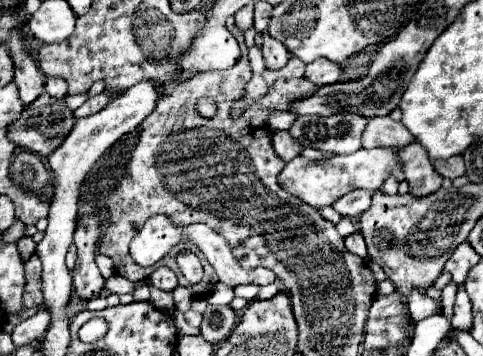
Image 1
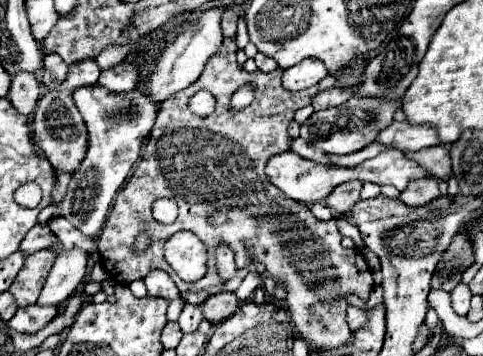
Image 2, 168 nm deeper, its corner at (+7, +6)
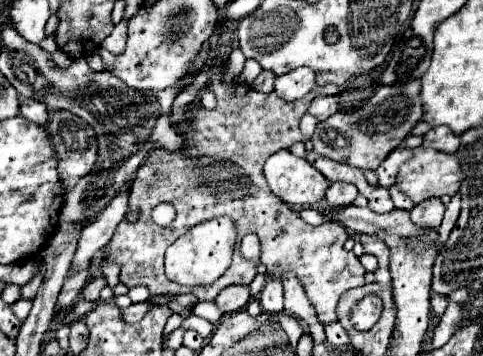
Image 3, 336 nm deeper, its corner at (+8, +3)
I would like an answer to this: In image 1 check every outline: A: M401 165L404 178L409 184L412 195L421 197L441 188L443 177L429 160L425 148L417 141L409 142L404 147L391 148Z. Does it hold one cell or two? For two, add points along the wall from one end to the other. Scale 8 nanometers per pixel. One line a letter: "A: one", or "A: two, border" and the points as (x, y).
A: one

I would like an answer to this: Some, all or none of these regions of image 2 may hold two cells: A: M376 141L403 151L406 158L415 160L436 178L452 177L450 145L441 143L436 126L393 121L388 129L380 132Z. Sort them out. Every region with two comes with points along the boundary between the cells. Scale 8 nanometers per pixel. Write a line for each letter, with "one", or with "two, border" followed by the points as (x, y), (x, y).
A: two, border (442, 144), (427, 146), (416, 151), (403, 151)

